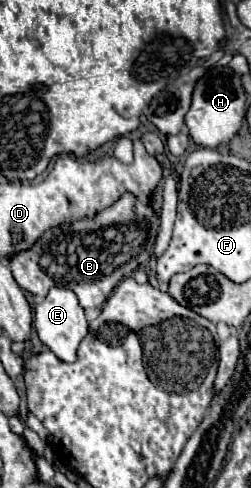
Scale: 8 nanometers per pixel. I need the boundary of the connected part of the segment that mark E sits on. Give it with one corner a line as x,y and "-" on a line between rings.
51,288
49,294
41,302
35,304
33,326
39,334
39,340
63,362
75,362
77,360
77,348
89,332
83,308
79,306
77,296
67,288

